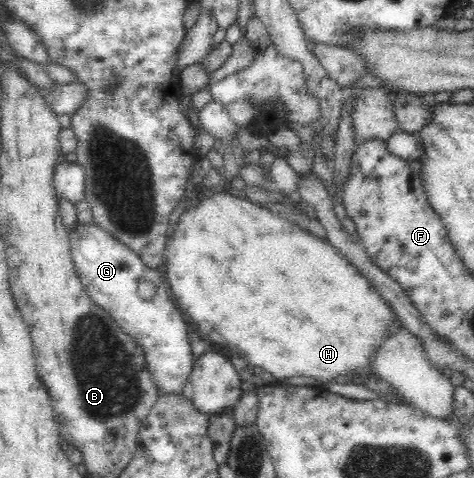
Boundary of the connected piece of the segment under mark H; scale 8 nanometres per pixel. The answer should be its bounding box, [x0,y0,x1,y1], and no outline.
[162,191,399,385]

